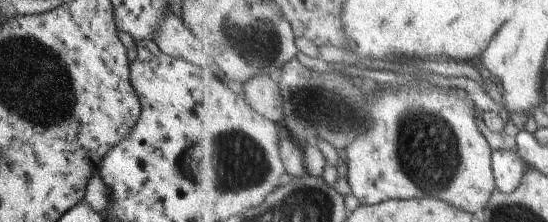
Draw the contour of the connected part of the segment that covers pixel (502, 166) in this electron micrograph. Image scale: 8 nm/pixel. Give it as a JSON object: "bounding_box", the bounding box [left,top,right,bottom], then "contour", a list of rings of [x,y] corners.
{"bounding_box":[492,149,529,193],"contour":[[[504,149],[492,151],[492,167],[496,188],[504,193],[515,192],[529,169],[519,154]]]}

